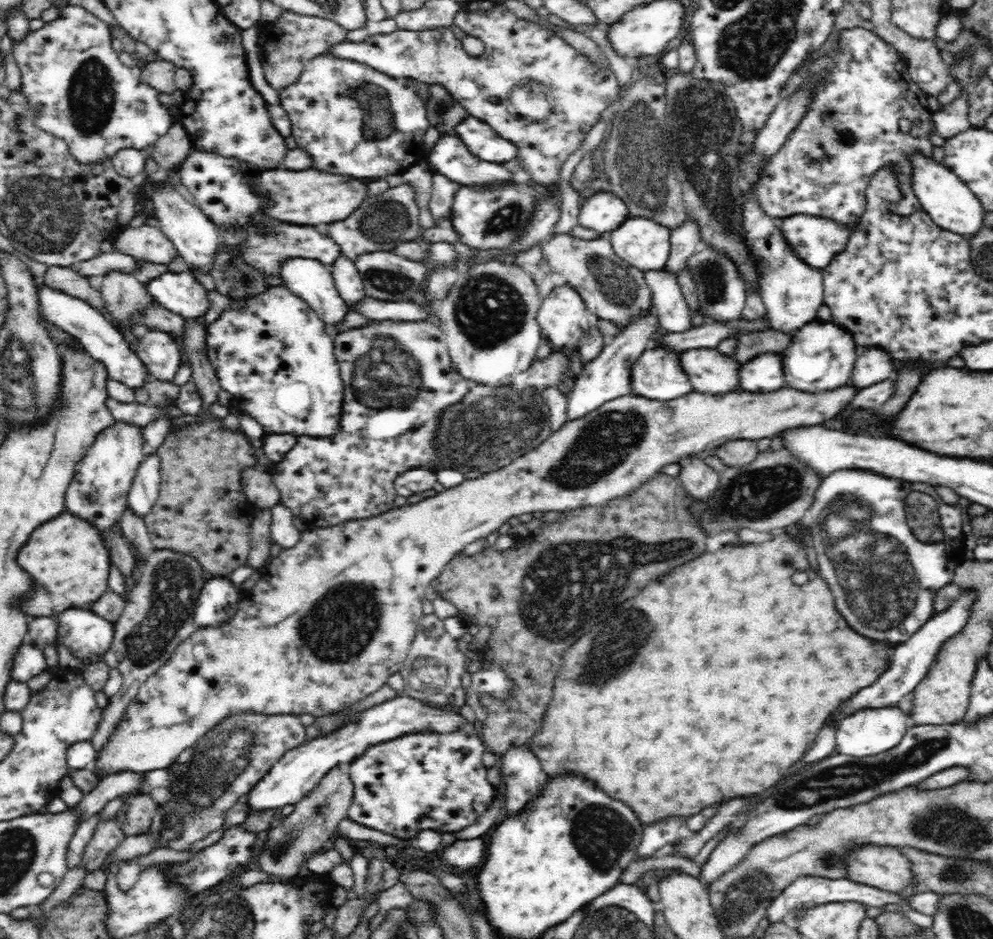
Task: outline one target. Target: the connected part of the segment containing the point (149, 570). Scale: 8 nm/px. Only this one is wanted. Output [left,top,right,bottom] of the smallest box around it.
[90,548,206,762]

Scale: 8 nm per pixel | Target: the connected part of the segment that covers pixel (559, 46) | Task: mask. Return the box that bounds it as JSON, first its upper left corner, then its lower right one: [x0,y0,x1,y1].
[328,8,621,185]

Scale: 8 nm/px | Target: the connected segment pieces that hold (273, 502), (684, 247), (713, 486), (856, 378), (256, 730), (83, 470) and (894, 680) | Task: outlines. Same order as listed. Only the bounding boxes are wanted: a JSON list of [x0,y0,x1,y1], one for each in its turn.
[[240,468,281,509],[664,216,700,273],[679,455,719,502],[852,348,894,388],[99,712,306,872],[65,421,146,539],[832,590,976,727]]

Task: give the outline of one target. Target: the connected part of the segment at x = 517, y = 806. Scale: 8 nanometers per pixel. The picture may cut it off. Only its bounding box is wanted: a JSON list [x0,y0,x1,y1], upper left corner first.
[500,745,544,812]

